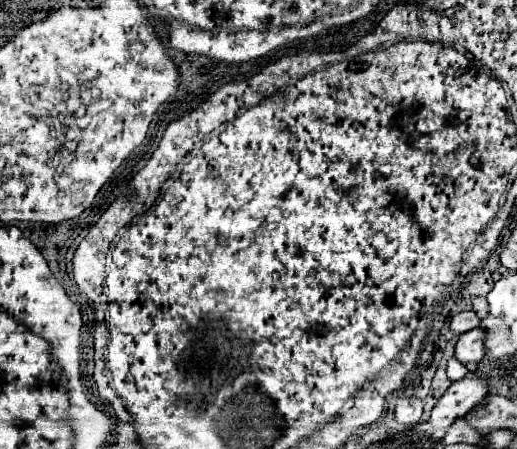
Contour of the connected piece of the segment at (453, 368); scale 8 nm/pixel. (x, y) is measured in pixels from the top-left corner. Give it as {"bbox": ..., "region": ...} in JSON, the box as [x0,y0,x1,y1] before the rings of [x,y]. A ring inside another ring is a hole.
{"bbox":[446,358,468,382],"region":[[[450,358],[450,360],[448,360],[448,366],[446,366],[446,376],[448,376],[452,382],[456,382],[456,380],[460,380],[464,374],[468,374],[466,366],[460,364],[456,358]]]}

